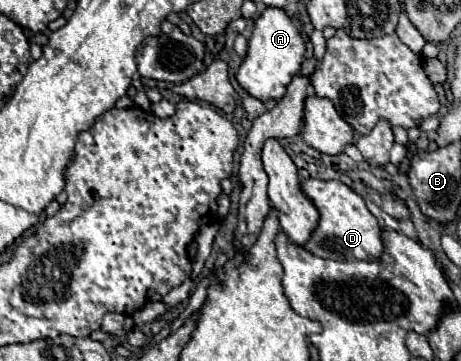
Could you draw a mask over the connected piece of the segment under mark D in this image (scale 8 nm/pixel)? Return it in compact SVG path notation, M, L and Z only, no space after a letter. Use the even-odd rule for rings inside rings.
M307 179L301 183L303 193L315 203L321 213L319 227L311 235L311 239L303 245L317 257L335 259L335 261L375 261L383 253L381 241L381 227L377 219L367 209L361 195L357 195L351 187L341 181L321 181L321 179Z

